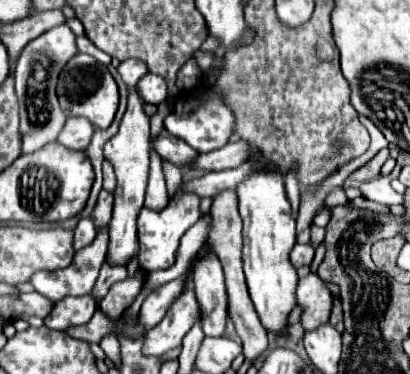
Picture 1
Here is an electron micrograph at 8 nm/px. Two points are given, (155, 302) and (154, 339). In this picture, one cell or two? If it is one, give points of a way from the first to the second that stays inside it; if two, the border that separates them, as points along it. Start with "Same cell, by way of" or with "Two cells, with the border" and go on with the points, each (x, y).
Two cells, with the border (146, 331), (160, 323), (170, 310), (175, 298), (183, 295), (183, 292), (187, 289), (184, 277)

